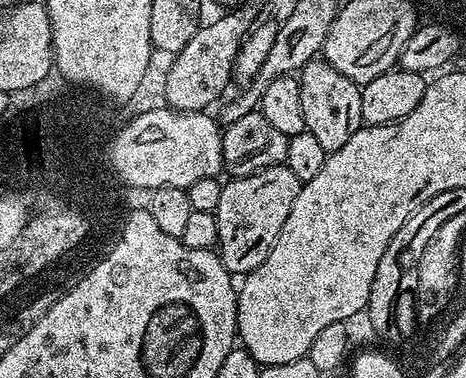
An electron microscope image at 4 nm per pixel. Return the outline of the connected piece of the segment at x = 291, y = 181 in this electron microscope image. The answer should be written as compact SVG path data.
M284 163L268 165L258 173L235 177L222 184L216 212L219 227L216 252L229 273L244 275L255 271L271 255L271 247L275 247L283 223L287 223L287 215L291 215L291 203L295 203L302 184Z

